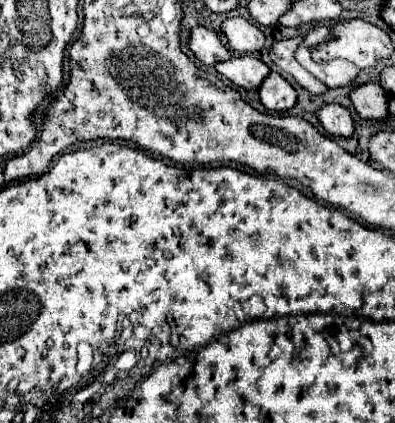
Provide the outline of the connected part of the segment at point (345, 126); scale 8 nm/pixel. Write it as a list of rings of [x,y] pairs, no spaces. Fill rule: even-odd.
[[[324,104],[318,110],[318,120],[322,128],[332,136],[348,138],[354,132],[354,122],[350,118],[350,112],[340,104]]]

